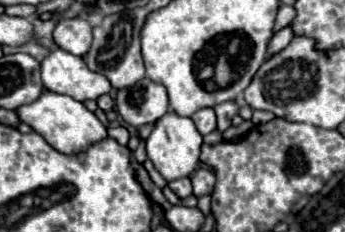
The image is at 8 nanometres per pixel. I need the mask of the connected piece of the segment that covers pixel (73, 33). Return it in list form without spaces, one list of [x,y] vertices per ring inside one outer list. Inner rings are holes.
[[[61,18],[53,30],[53,40],[59,48],[75,56],[85,56],[93,40],[91,24],[83,18]]]

